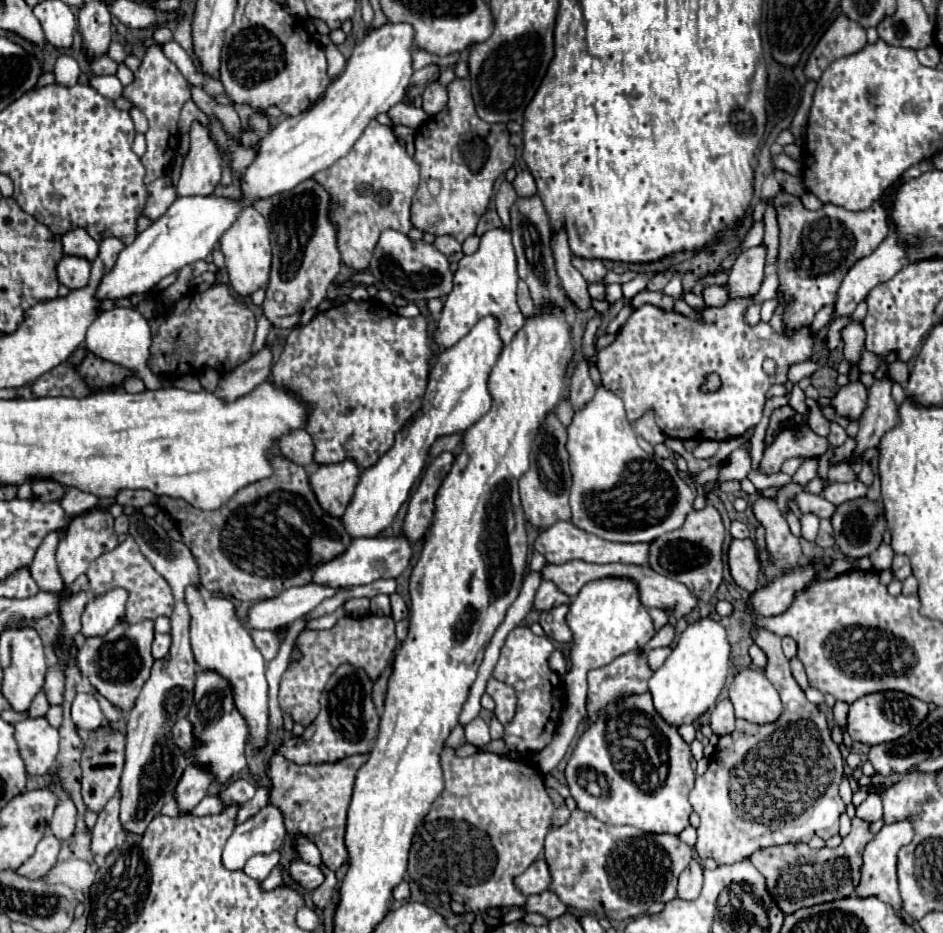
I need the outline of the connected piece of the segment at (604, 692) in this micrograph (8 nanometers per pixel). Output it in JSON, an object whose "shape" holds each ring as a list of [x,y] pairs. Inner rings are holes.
{"shape":[[[630,651],[610,665],[588,673],[588,721],[596,719],[598,709],[616,701],[618,697],[644,693],[652,671],[646,663],[644,651]]]}

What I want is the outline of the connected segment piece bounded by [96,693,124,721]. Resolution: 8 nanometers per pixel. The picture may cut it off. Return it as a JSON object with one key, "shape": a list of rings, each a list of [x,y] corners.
{"shape":[[[96,693],[96,699],[100,701],[100,707],[102,707],[104,717],[106,717],[108,721],[118,721],[118,719],[122,719],[122,717],[124,717],[124,713],[122,713],[120,709],[116,709],[114,705],[110,705],[102,695],[98,695],[98,693]]]}

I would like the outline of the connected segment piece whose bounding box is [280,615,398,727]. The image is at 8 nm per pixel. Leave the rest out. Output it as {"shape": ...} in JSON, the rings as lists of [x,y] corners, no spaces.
{"shape":[[[362,615],[356,619],[342,617],[328,631],[302,631],[296,639],[296,645],[302,651],[302,659],[292,663],[280,681],[280,707],[294,721],[298,721],[306,727],[312,723],[312,719],[320,711],[320,705],[318,705],[320,693],[338,665],[350,663],[354,667],[364,667],[366,673],[372,677],[372,681],[376,681],[380,677],[382,669],[386,667],[388,659],[392,657],[394,649],[398,647],[398,641],[394,635],[392,617]]]}

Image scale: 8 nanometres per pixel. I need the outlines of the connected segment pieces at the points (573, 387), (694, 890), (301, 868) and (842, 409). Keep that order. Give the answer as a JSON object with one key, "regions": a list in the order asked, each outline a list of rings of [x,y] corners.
{"regions":[[[[580,361],[574,371],[572,371],[572,377],[570,377],[570,401],[574,405],[574,411],[582,409],[594,395],[594,383],[588,375],[588,363],[586,361]]],[[[690,861],[678,881],[678,897],[680,899],[696,899],[702,889],[702,867],[698,861]]],[[[300,859],[292,861],[290,867],[288,867],[288,871],[290,871],[290,875],[292,875],[302,887],[306,887],[306,889],[310,889],[310,891],[316,889],[316,887],[320,887],[322,881],[324,881],[324,871],[322,871],[320,867],[310,865],[310,863],[304,863],[304,861],[300,861]]],[[[858,371],[850,373],[852,383],[846,387],[840,387],[838,395],[832,399],[832,405],[838,415],[846,415],[850,419],[858,419],[860,413],[866,407],[866,387],[858,383]]]]}

